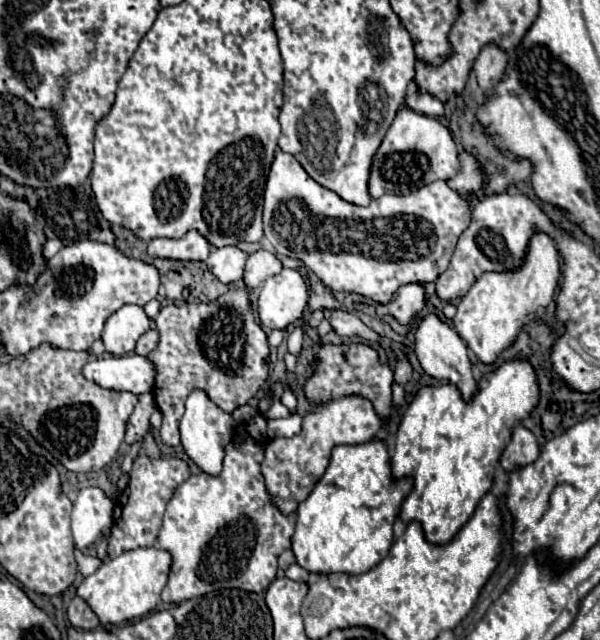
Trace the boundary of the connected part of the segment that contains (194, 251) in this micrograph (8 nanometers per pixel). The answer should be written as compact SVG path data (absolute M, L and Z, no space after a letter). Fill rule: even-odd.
M185 234L179 240L169 238L157 238L147 246L147 254L155 258L169 258L169 260L181 260L181 262L197 262L205 260L211 246L207 246L207 240L201 234Z

